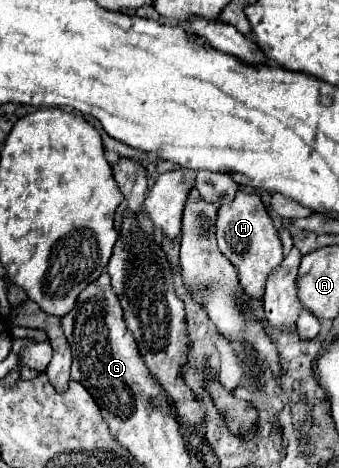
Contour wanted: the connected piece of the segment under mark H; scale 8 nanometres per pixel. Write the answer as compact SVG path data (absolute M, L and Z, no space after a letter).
M242 192L234 196L232 202L218 208L216 218L216 238L220 252L236 266L242 290L250 298L262 298L264 284L268 274L282 262L282 242L278 238L278 230L268 216L266 206L262 204L262 198L254 192Z

